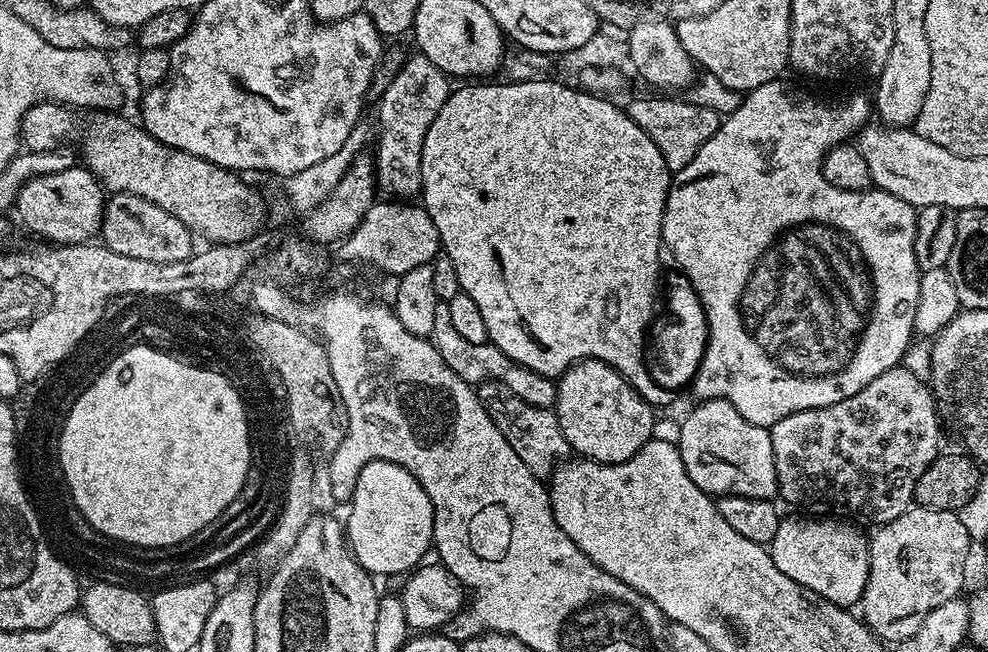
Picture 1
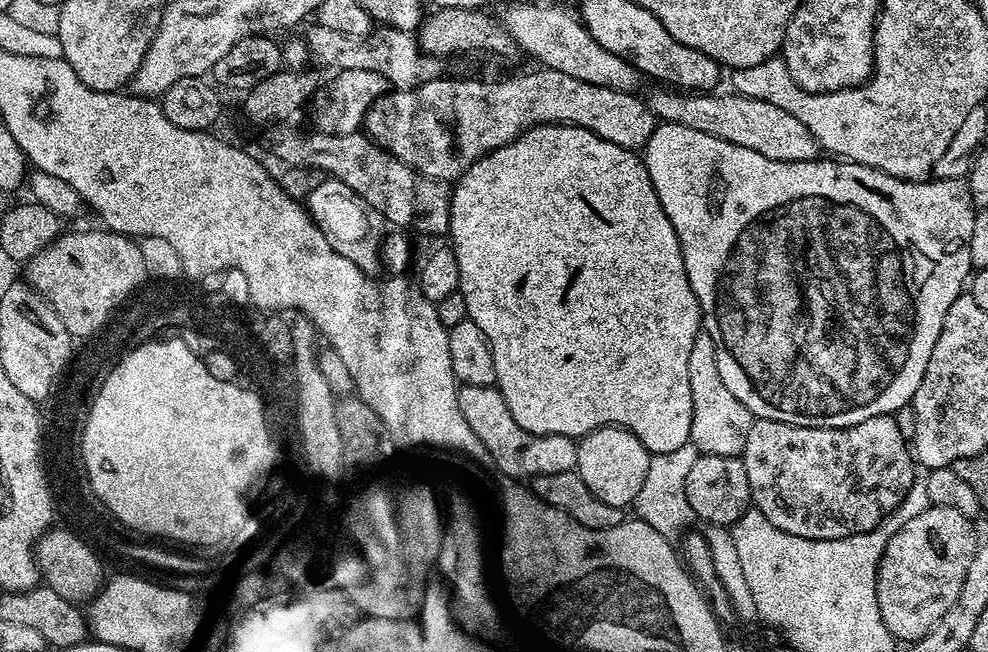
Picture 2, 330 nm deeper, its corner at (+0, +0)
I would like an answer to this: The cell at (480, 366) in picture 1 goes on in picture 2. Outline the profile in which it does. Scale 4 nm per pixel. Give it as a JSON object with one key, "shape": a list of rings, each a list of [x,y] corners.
{"shape":[[[460,384],[458,388],[458,406],[466,422],[483,446],[489,452],[491,459],[510,478],[524,478],[520,476],[553,476],[562,472],[577,471],[578,443],[573,437],[562,434],[534,434],[524,430],[514,422],[514,414],[510,414],[510,406],[506,406],[506,398],[502,398],[499,388],[487,384],[486,386],[470,386]]]}

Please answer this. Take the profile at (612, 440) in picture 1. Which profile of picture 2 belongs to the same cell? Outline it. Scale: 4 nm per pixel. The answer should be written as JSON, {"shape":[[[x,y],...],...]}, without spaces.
{"shape":[[[611,424],[579,437],[576,466],[589,490],[603,504],[627,509],[636,503],[639,491],[646,482],[652,457],[653,453],[649,452],[648,447],[634,433],[618,427],[617,424]]]}

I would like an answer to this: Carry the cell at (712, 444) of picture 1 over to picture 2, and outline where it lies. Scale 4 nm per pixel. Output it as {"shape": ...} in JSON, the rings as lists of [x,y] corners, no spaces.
{"shape":[[[706,331],[694,338],[694,346],[690,349],[690,394],[694,402],[691,443],[705,456],[739,457],[746,446],[754,417],[738,398],[734,398],[726,382],[722,382],[722,374],[718,374],[716,343]]]}

